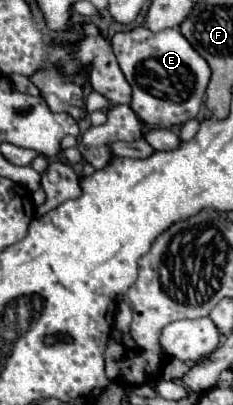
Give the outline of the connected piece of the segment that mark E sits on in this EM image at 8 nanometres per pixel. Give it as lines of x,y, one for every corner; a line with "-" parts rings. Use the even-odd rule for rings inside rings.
137,26
127,32
117,32
111,44
119,66
133,88
131,108
145,124
151,128
173,128
199,114
211,68
177,28
155,34
145,26

